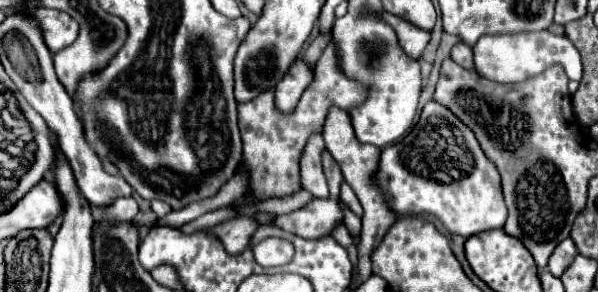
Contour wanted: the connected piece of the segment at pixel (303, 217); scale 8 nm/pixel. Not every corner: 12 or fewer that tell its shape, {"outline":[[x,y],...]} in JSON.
{"outline":[[324,152],[330,195],[272,222],[300,238],[330,236],[344,217],[342,172]]}

